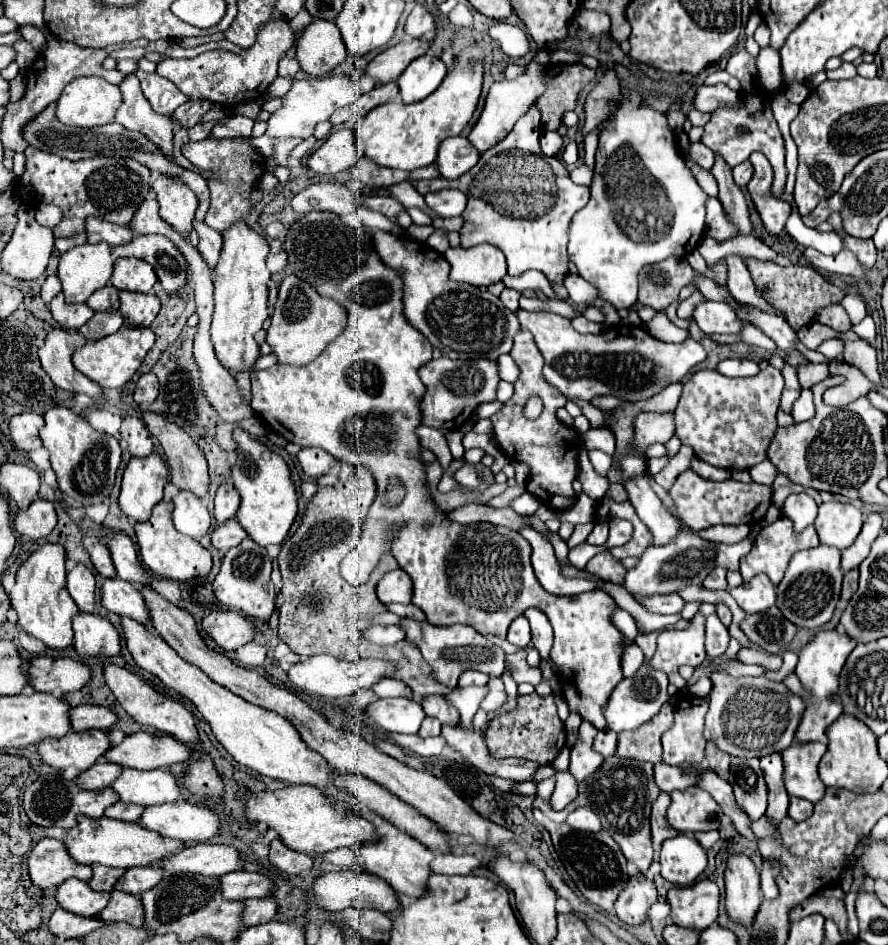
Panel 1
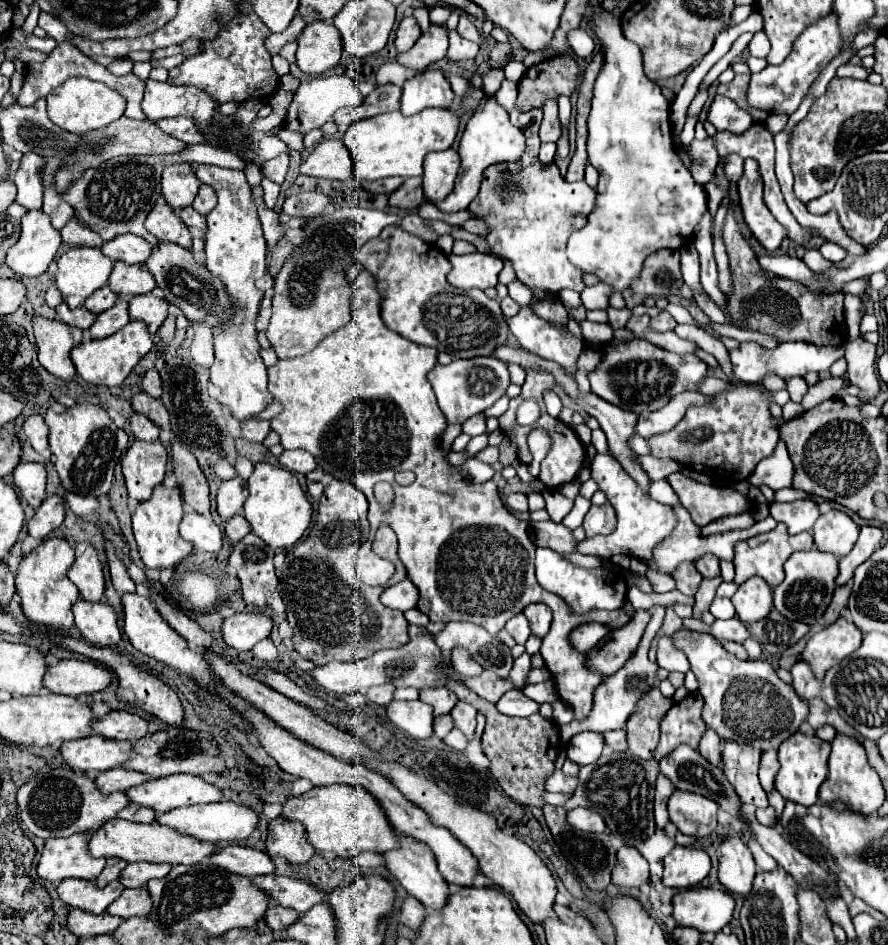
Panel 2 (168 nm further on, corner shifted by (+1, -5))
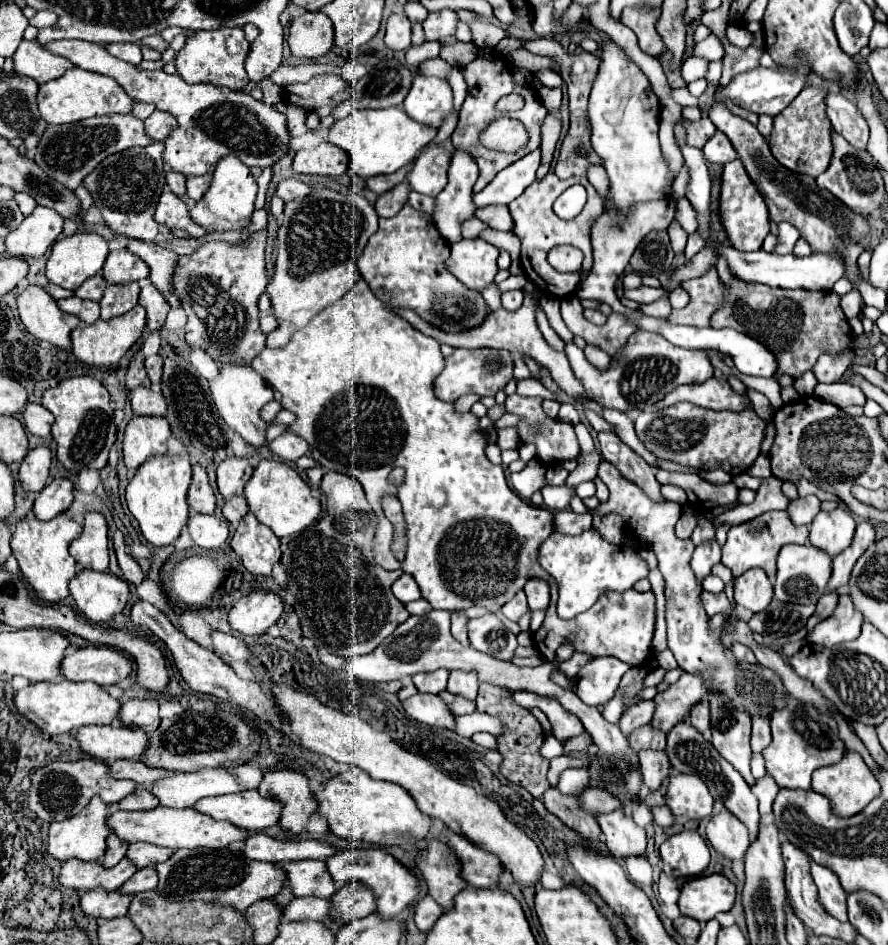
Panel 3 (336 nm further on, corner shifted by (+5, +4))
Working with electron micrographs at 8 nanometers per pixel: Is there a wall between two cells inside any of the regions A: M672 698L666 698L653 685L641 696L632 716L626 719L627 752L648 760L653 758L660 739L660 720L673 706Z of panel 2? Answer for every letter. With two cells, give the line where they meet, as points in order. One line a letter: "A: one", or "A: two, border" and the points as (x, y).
A: one

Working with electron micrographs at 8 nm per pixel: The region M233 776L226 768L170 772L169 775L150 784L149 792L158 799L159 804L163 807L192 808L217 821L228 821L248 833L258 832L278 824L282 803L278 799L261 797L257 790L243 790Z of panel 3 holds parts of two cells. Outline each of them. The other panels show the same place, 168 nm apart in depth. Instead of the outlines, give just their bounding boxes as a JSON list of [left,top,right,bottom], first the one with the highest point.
[[149,768,242,808],[192,789,282,833]]

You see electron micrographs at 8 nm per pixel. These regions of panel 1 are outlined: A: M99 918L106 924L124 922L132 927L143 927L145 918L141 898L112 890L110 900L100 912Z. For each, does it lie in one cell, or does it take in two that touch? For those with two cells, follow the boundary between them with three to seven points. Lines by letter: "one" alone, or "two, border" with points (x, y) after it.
A: one

